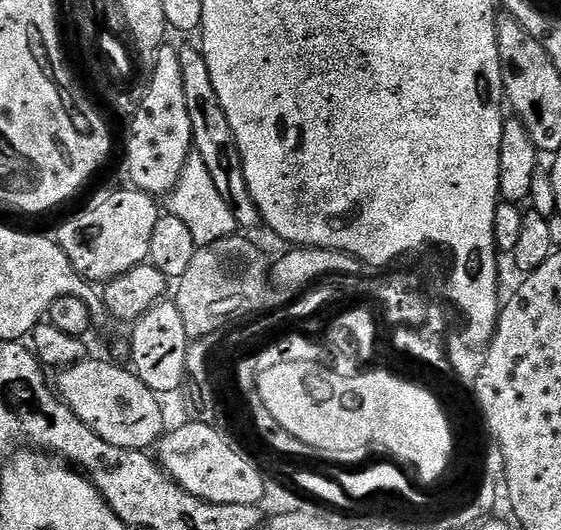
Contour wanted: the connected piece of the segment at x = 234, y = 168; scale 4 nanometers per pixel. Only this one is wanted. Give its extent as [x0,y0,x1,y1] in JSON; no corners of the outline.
[180,45,262,232]

